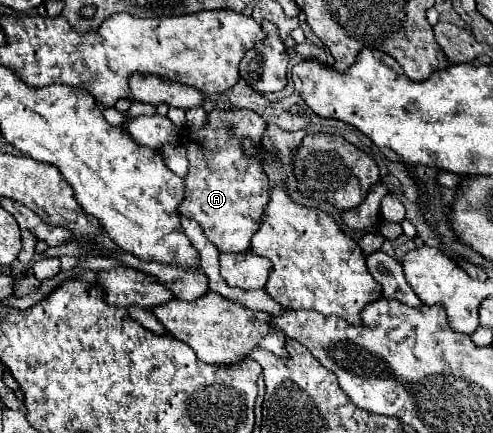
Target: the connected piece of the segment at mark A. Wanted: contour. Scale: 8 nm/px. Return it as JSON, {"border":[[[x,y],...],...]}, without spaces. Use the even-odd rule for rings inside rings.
{"border":[[[213,109],[207,113],[205,127],[183,127],[181,131],[179,141],[187,149],[189,173],[185,177],[185,199],[179,205],[179,213],[195,219],[221,253],[247,251],[251,237],[263,223],[269,183],[259,159],[243,151],[243,139],[251,139],[251,145],[257,147],[263,143],[265,131],[267,123],[251,109]]]}

